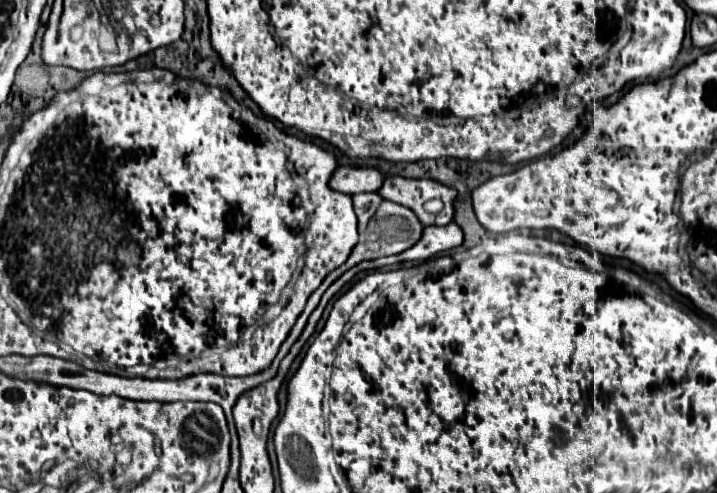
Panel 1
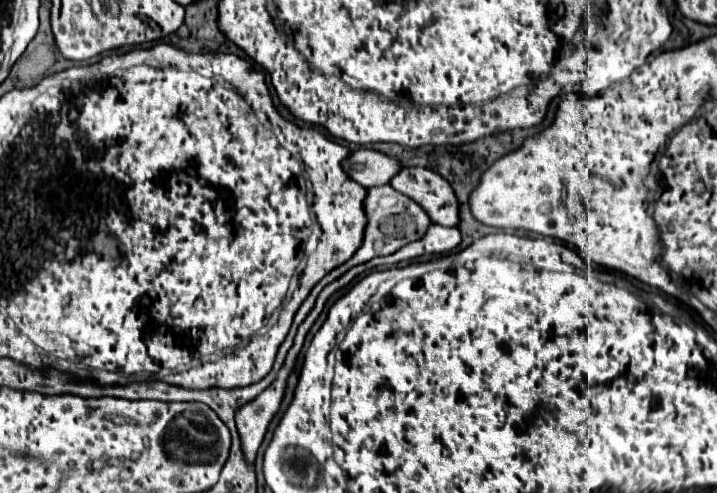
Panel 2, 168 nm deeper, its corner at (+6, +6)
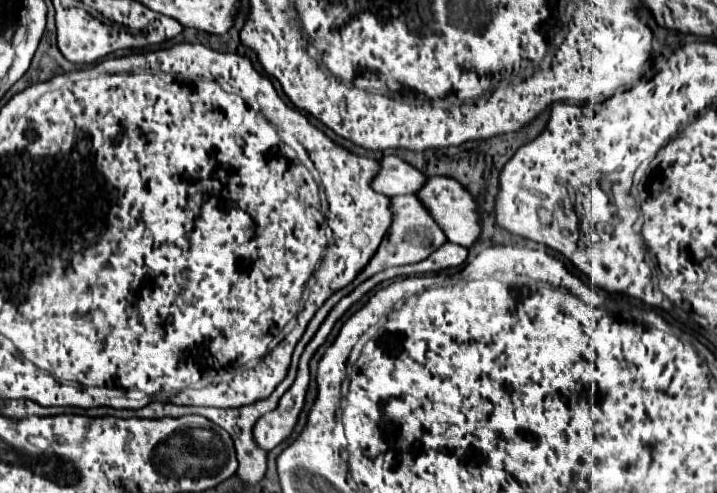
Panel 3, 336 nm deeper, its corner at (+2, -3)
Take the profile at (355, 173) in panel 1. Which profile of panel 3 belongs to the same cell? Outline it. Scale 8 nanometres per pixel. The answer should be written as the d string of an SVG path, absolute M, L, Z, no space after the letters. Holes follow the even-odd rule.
M391 155L381 159L381 171L373 181L373 189L387 197L413 195L425 185L427 177L419 173L413 165Z

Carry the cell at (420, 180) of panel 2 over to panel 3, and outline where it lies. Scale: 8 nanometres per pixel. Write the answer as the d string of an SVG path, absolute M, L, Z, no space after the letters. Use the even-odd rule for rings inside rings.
M431 177L425 187L417 193L417 197L423 201L423 205L431 211L433 219L439 223L439 227L445 231L447 239L451 243L459 243L463 247L471 247L479 235L481 235L481 221L479 221L479 207L475 199L459 185L459 181L451 177Z

